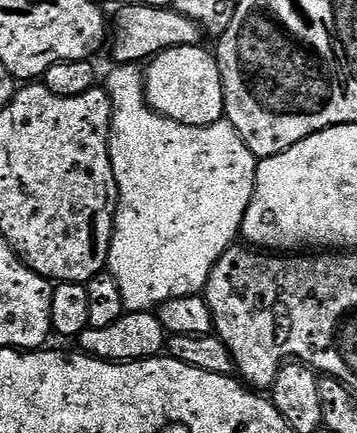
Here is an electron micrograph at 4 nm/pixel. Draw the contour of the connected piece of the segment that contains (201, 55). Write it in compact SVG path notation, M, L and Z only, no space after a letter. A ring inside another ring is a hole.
M204 45L171 48L148 63L143 74L145 98L155 113L179 124L202 128L216 127L225 118L221 73L216 57L205 49Z

